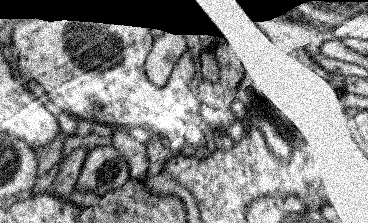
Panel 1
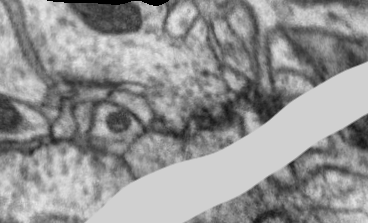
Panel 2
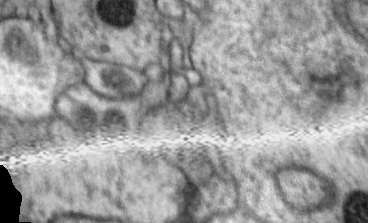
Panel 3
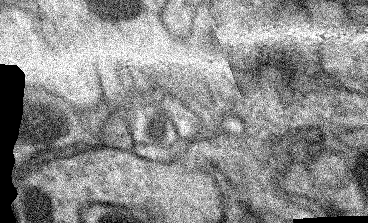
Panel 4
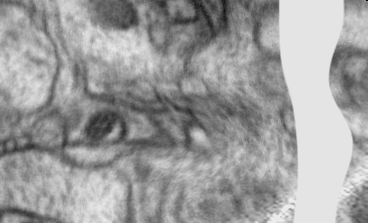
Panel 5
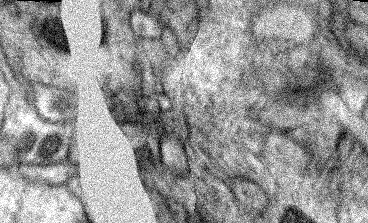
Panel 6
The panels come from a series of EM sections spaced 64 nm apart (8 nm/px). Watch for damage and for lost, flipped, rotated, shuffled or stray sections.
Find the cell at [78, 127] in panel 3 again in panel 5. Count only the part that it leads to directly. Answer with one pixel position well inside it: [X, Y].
[90, 121]

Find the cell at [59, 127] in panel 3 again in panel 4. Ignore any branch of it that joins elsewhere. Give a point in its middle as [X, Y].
[117, 136]

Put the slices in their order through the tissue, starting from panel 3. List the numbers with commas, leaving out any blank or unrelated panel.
3, 6, 5, 4, 1, 2

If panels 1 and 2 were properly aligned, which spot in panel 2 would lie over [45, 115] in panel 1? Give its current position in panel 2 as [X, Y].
[40, 82]

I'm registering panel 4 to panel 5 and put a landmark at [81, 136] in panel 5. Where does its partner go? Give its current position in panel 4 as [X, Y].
[145, 136]

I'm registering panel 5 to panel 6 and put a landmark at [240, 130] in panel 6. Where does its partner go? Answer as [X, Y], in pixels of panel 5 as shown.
[281, 140]

